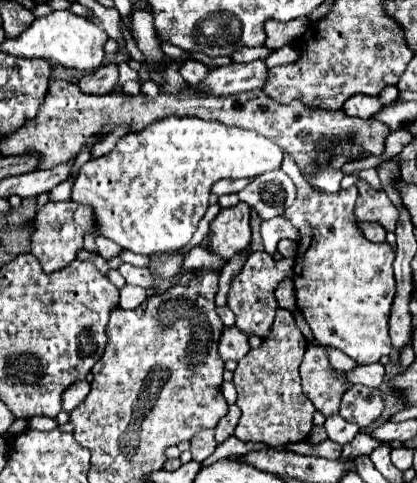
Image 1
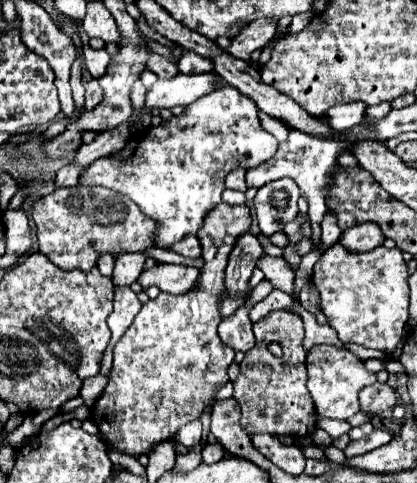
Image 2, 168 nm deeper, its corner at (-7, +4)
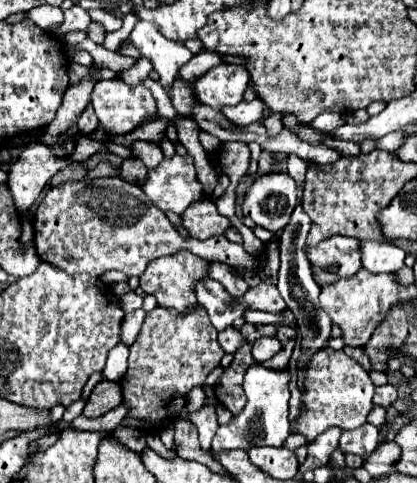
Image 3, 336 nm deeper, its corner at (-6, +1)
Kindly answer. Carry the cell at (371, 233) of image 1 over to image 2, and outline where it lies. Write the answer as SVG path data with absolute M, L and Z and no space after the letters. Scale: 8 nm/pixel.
M366 222L366 224L358 224L350 230L344 230L340 236L340 242L354 252L366 252L372 250L376 246L380 246L384 242L384 234L380 232L380 228L376 228L376 224Z

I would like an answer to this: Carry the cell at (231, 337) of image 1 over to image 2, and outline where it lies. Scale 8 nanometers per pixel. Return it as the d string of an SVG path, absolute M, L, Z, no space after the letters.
M248 296L248 304L244 304L244 308L240 308L240 312L234 312L232 316L224 318L218 326L220 340L236 352L252 350L254 332L252 332L252 322L248 318L248 312L252 310L252 306L254 306L254 300L252 300L252 296Z

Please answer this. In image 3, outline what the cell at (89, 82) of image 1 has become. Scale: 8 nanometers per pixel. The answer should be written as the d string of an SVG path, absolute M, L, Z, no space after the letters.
M89 105L89 107L83 111L83 115L79 117L79 121L77 121L77 129L79 129L81 135L91 135L93 131L97 131L97 127L99 127L97 115L95 115L93 107Z

